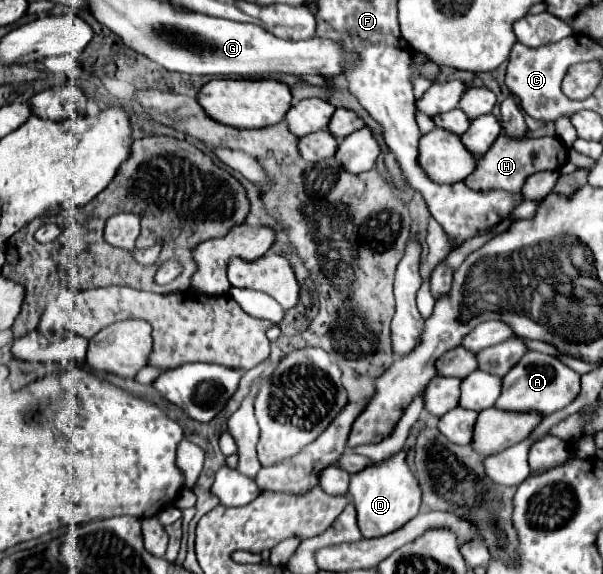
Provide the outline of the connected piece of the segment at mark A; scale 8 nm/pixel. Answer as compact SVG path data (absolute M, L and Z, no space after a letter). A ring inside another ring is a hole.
M529 351L505 377L503 377L503 391L495 407L505 411L541 411L549 415L567 407L579 395L579 373L569 369L563 361L543 355L537 351Z

